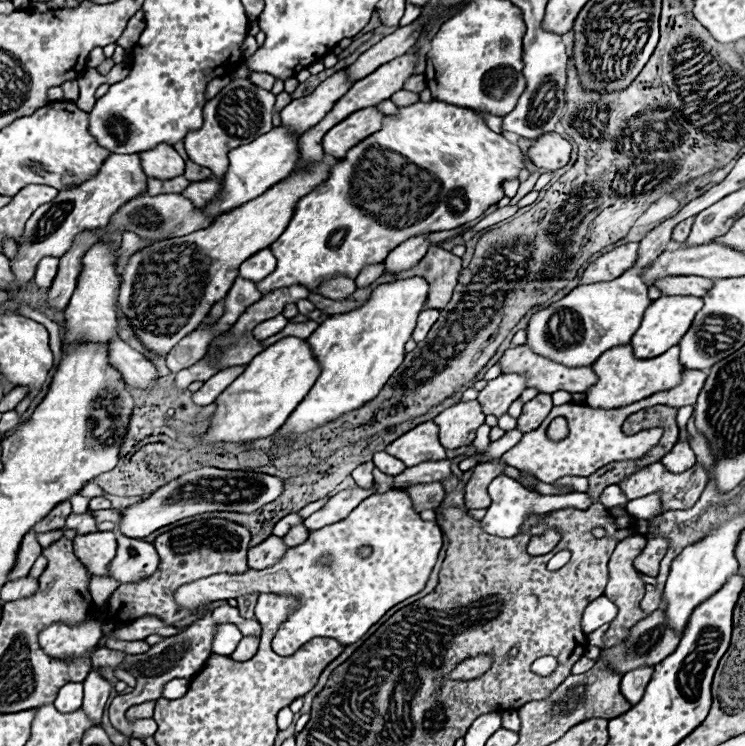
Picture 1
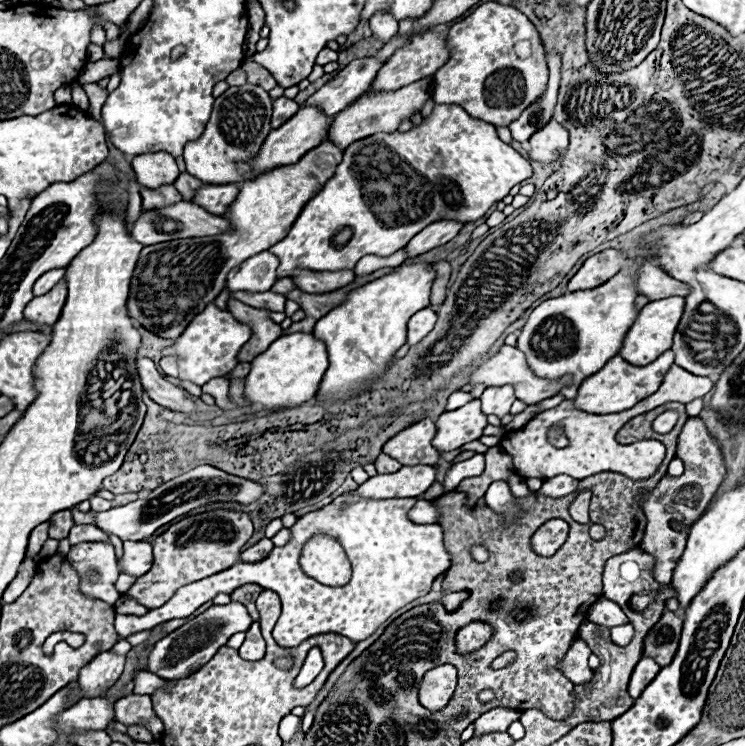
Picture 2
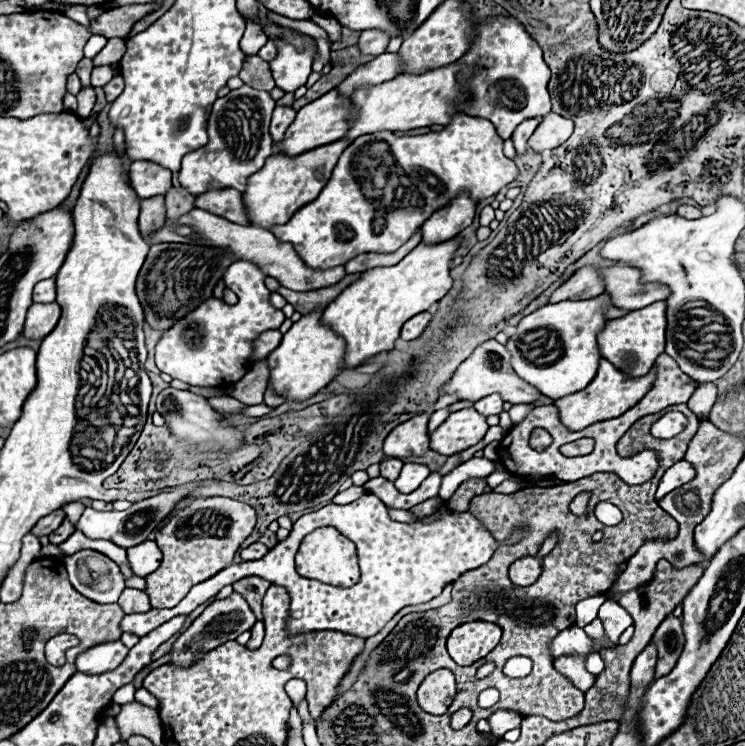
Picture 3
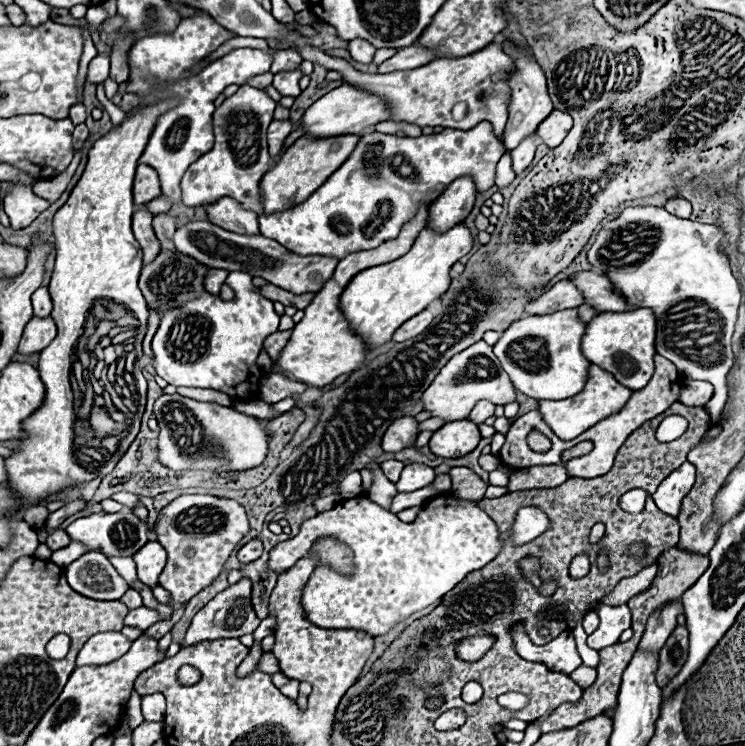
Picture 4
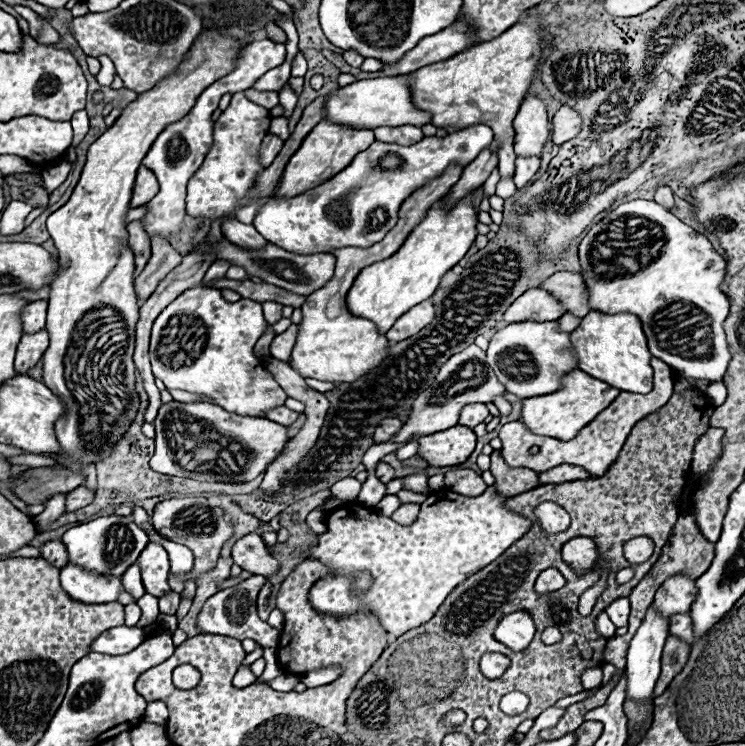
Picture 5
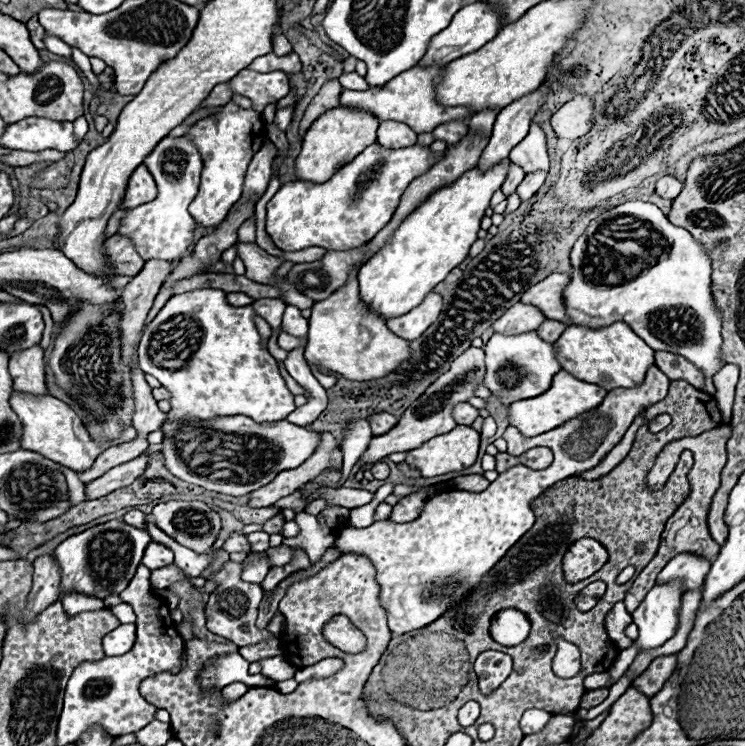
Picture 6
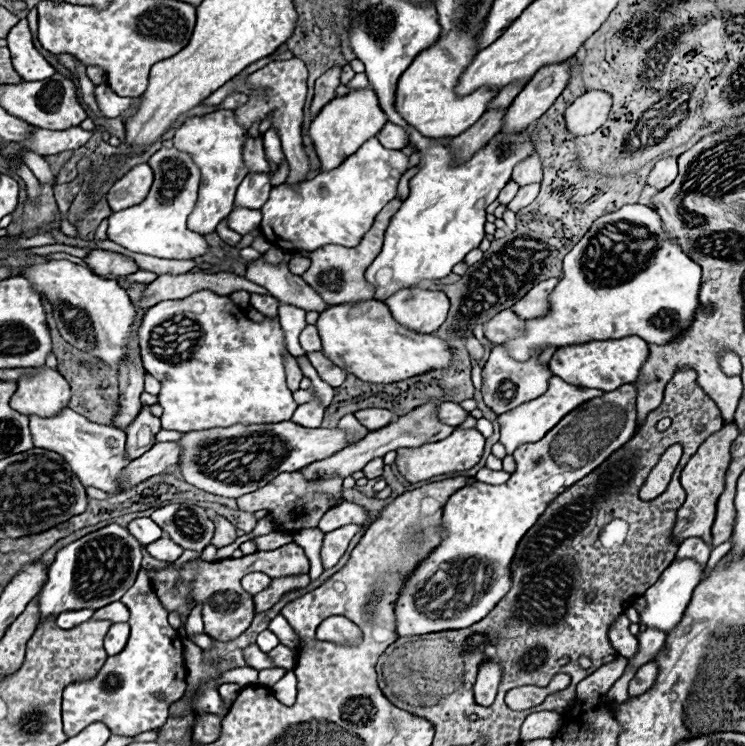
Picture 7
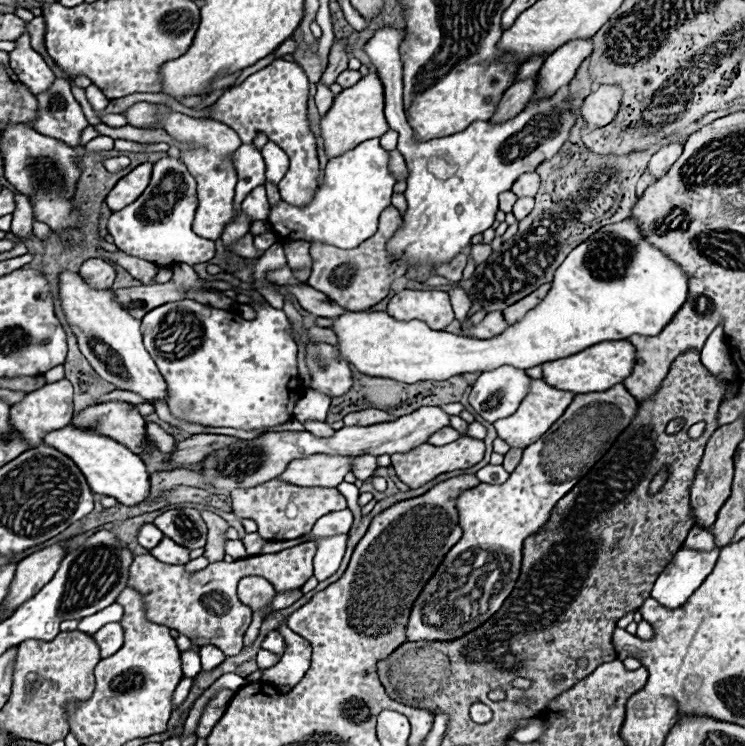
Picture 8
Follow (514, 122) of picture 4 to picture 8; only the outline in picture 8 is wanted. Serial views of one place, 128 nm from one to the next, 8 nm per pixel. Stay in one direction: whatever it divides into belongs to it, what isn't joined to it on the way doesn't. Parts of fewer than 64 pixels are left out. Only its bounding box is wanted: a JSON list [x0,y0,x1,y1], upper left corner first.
[512,172,540,198]

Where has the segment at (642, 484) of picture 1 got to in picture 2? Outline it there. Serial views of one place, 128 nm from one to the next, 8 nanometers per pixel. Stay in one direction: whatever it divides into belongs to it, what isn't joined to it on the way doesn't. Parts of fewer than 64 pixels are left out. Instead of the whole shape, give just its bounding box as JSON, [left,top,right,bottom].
[640,418,728,584]

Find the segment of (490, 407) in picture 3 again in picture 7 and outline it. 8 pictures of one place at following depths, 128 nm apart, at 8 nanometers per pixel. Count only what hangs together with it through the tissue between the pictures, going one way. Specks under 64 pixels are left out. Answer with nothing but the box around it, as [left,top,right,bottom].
[436,402,468,426]

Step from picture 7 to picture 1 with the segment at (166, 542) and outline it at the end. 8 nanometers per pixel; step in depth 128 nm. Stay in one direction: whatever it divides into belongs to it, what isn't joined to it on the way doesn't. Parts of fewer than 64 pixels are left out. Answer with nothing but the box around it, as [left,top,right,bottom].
[110,536,158,584]

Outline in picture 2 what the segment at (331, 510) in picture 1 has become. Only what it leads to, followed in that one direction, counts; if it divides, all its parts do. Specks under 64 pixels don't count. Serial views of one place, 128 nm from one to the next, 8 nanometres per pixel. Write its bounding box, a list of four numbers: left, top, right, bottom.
[346,464,436,498]

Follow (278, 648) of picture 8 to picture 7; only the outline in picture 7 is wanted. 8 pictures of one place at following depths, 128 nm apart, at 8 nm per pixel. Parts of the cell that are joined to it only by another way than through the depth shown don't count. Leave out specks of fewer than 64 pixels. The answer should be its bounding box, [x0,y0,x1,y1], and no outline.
[256,630,280,652]

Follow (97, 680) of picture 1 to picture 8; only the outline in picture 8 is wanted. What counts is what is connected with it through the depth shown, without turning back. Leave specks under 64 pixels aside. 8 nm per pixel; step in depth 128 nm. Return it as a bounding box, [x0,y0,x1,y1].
[94,622,124,656]

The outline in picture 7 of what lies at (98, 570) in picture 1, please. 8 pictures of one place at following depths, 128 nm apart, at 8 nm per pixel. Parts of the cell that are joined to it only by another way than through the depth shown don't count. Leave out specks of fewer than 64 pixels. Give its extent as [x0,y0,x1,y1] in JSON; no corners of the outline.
[56,610,94,628]

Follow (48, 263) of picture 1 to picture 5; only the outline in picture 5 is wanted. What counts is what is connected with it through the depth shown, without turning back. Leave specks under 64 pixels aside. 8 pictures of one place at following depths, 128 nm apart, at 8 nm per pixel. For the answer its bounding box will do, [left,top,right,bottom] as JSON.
[20,300,46,334]

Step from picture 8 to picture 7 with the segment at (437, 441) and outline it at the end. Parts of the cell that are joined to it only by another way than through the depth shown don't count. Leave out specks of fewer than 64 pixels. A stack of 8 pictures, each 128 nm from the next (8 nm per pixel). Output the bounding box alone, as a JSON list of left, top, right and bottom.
[300,400,454,480]

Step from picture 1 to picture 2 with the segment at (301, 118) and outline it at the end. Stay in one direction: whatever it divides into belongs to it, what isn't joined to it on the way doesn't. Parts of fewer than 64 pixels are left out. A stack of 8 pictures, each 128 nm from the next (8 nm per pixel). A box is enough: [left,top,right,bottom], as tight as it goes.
[304,58,384,116]

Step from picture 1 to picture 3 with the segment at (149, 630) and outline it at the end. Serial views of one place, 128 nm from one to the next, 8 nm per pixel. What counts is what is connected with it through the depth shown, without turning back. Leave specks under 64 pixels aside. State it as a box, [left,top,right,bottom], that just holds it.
[118,588,150,614]

